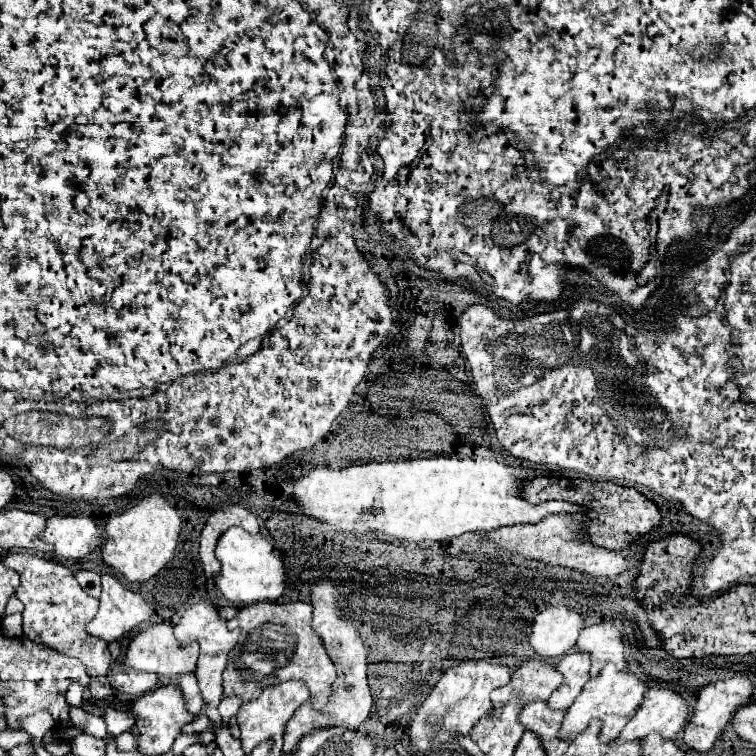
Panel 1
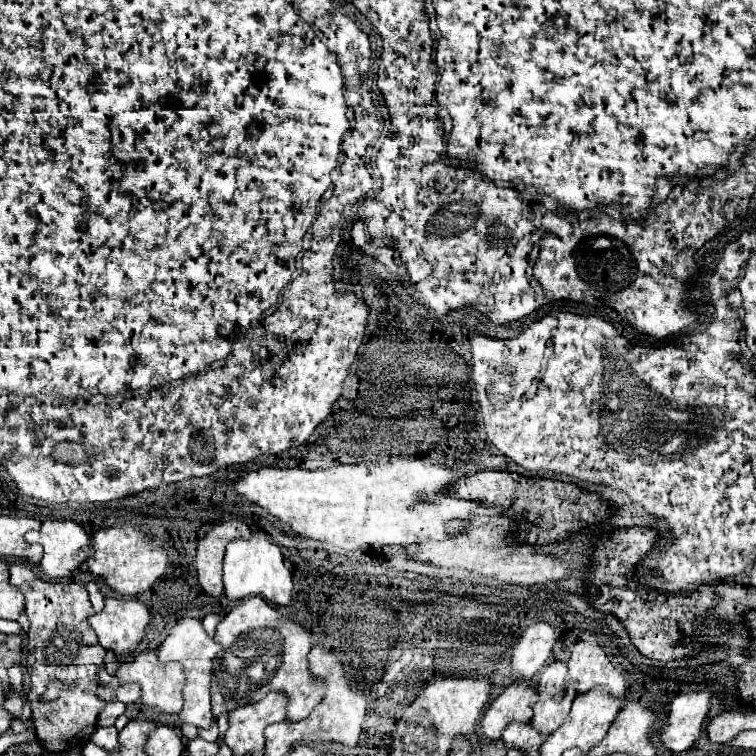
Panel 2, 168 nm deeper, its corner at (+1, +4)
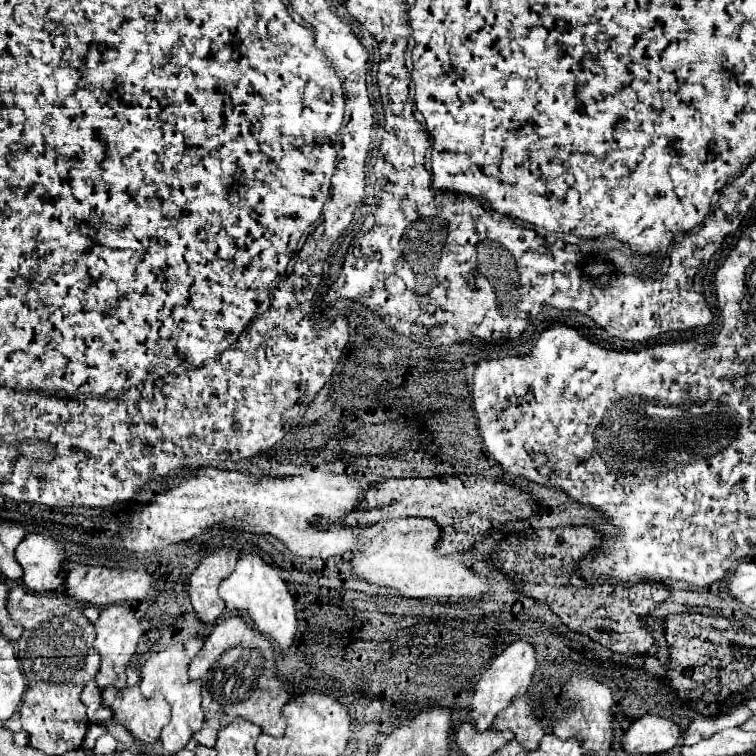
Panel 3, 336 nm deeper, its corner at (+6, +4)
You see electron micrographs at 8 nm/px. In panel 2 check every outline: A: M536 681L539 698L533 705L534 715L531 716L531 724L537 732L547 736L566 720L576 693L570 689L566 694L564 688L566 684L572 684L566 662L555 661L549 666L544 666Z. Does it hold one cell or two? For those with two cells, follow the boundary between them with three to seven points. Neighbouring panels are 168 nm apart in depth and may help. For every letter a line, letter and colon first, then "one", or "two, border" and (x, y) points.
A: one

